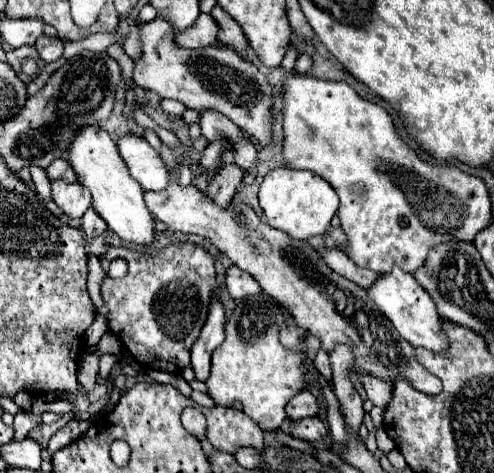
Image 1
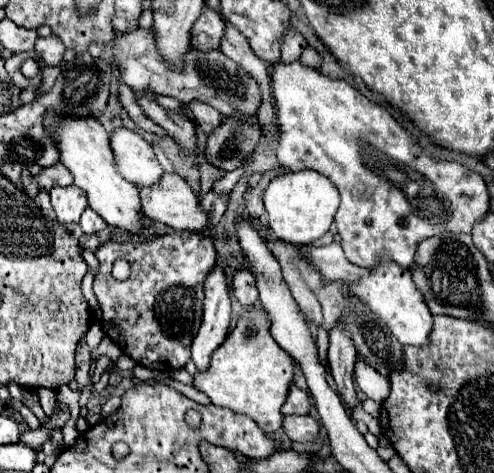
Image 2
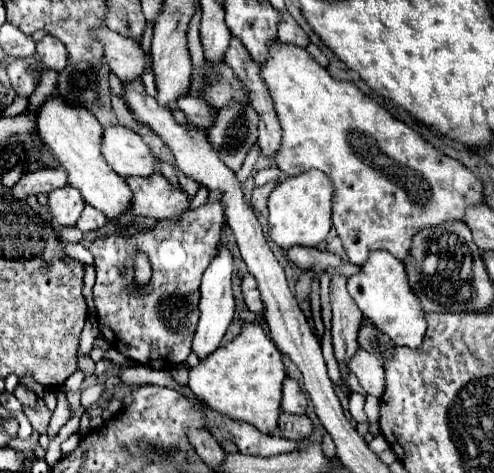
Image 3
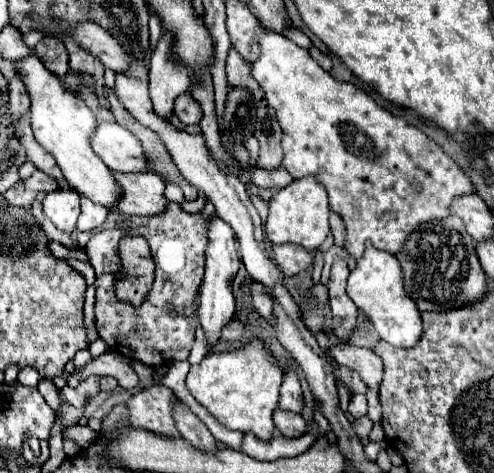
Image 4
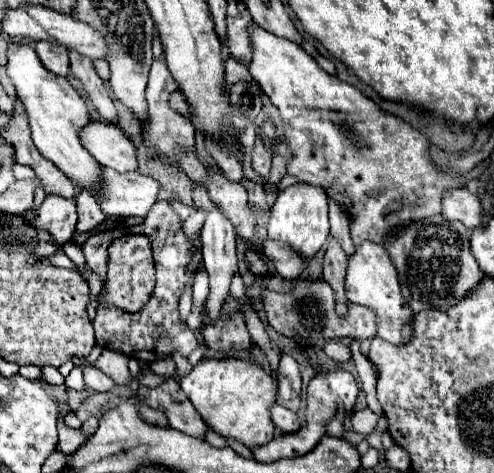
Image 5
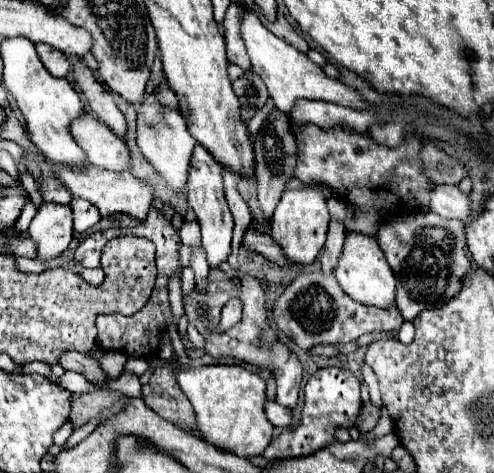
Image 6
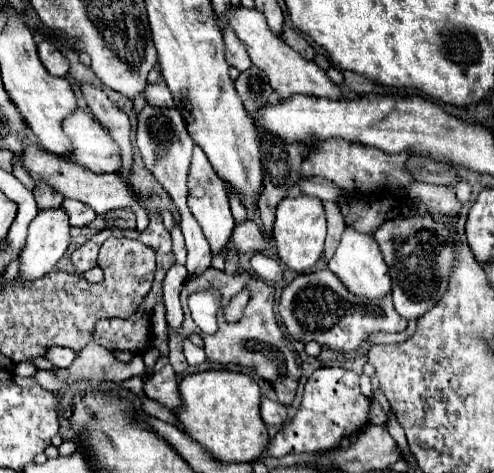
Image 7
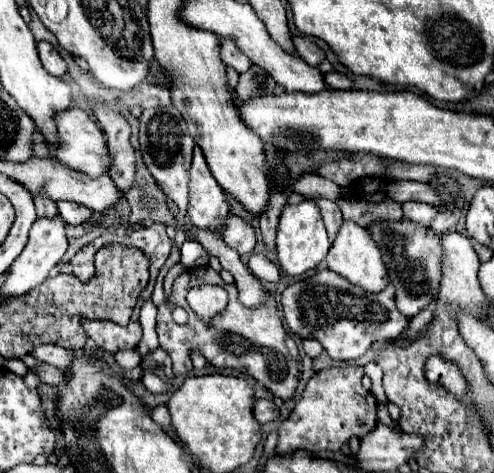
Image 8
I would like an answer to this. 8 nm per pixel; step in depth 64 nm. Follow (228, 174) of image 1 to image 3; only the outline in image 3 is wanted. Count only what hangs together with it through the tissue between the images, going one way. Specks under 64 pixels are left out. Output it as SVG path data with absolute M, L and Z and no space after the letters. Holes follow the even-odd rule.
M206 202L196 210L188 212L180 224L172 222L158 222L152 230L138 232L134 236L104 236L92 242L90 252L94 254L96 262L96 284L94 284L94 302L98 310L98 326L102 338L122 352L126 358L134 360L136 364L158 368L158 370L174 370L186 362L190 356L192 336L198 326L198 300L200 300L200 278L212 258L216 256L216 246L220 240L220 230L224 222L224 210L220 202ZM142 252L148 256L152 266L152 278L142 288L136 286L134 280L134 254ZM120 266L126 266L126 276L120 276ZM136 294L136 296L134 296Z

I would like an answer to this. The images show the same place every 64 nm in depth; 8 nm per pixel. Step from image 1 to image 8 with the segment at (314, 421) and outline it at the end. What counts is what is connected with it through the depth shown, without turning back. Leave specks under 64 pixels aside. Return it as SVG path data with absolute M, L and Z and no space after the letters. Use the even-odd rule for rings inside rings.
M256 400L254 416L260 424L266 424L266 422L272 422L272 420L280 418L280 408L272 400Z

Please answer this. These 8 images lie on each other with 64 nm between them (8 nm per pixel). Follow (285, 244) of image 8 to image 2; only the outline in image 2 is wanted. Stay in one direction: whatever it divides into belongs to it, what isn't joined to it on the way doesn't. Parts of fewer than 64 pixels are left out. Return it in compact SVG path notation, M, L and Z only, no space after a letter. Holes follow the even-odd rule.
M312 170L286 172L272 178L262 200L268 212L268 228L274 232L274 236L280 236L280 240L288 240L290 244L312 244L314 240L322 238L330 230L340 204L340 196L336 188L332 188L332 182Z

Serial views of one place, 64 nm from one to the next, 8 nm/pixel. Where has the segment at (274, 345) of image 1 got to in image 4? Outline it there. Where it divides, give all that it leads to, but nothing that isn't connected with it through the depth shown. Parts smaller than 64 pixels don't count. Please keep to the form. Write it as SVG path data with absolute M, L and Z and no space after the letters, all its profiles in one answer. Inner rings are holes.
M252 338L238 350L206 354L198 366L190 366L186 386L190 394L226 428L238 432L252 432L260 440L274 436L272 412L278 408L278 392L282 382L282 368L276 356L258 338Z

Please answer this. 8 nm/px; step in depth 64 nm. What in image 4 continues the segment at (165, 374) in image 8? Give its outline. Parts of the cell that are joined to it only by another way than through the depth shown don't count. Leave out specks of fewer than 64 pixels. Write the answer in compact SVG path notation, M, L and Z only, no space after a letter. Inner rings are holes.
M174 398L174 420L176 420L176 428L180 430L180 434L200 452L216 452L216 440L210 434L210 430L204 426L204 422L200 422L200 418L186 406L182 404L178 398Z

